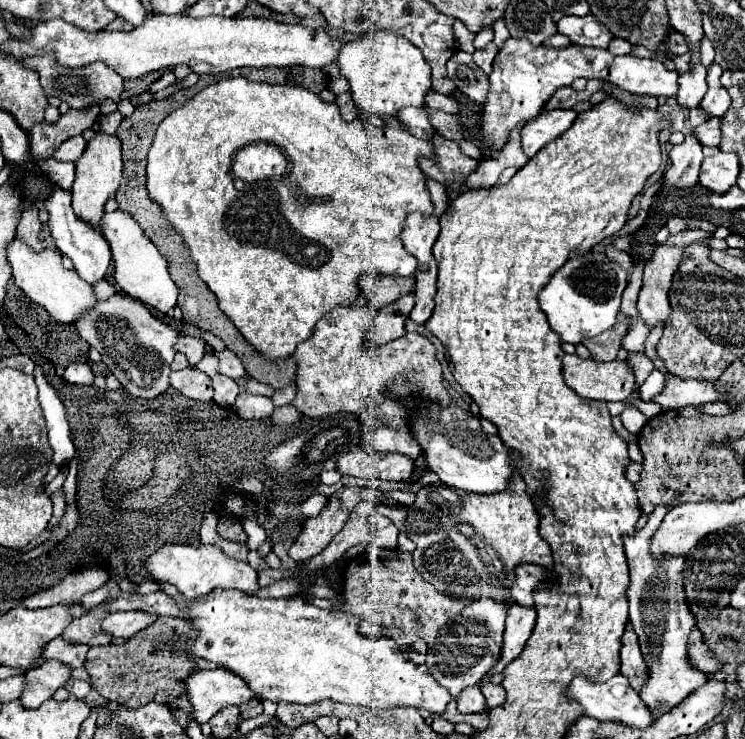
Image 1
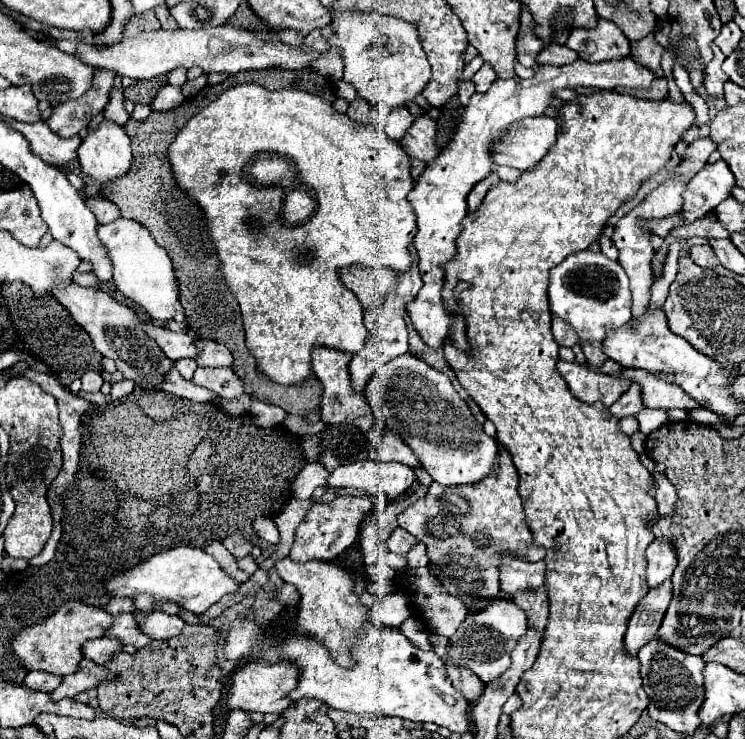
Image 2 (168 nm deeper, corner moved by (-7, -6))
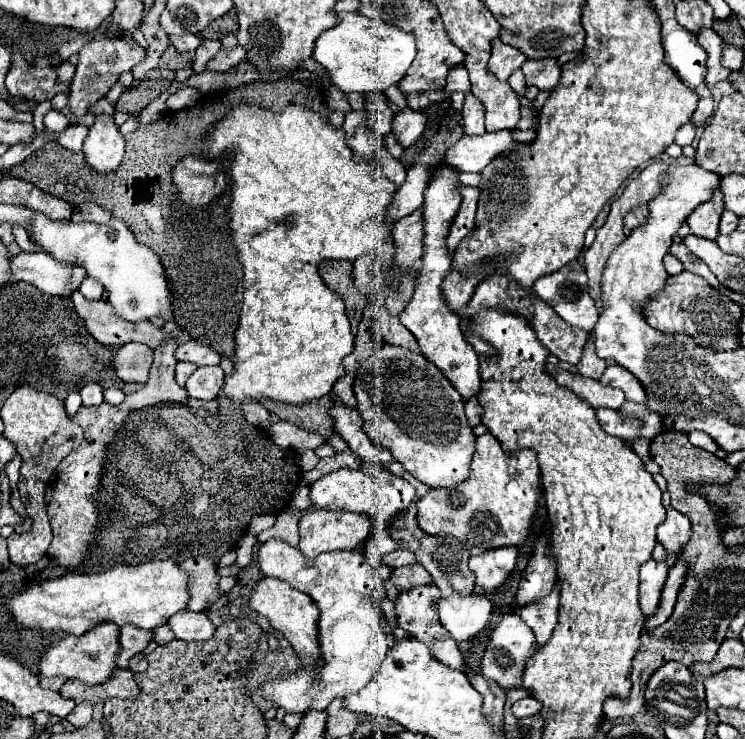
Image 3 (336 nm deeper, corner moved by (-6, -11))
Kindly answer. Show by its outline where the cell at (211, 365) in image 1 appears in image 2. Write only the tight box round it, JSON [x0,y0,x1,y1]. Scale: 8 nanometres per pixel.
[192,366,244,398]

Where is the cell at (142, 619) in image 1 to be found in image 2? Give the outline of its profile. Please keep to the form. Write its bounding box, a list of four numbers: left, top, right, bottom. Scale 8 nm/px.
[136,612,184,640]

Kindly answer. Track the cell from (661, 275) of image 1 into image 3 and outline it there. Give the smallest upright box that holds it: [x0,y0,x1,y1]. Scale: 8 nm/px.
[687,191,723,239]

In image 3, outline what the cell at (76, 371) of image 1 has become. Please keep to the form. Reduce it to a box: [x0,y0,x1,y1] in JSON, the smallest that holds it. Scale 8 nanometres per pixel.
[81,383,103,407]

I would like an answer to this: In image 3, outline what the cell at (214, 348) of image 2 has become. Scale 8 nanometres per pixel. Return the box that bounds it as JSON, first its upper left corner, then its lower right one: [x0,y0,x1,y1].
[175,339,221,367]

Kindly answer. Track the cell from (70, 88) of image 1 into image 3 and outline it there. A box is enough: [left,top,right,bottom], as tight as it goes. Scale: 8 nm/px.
[5,53,69,103]

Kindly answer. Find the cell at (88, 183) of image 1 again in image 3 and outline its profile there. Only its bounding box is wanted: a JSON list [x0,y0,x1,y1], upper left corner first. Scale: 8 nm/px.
[83,115,125,175]

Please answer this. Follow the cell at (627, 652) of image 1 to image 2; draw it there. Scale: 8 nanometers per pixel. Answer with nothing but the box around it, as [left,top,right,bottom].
[624,578,672,656]

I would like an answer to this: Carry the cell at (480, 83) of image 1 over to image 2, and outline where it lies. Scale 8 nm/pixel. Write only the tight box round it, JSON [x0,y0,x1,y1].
[458,80,474,106]

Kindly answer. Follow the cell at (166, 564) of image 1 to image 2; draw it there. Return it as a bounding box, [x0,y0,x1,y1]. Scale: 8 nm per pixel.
[104,546,238,614]

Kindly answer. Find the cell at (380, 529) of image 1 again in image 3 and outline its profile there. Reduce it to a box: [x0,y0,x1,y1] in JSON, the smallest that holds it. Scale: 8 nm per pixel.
[383,549,415,567]

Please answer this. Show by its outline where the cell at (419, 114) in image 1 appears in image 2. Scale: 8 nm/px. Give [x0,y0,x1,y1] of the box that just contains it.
[386,106,414,140]

